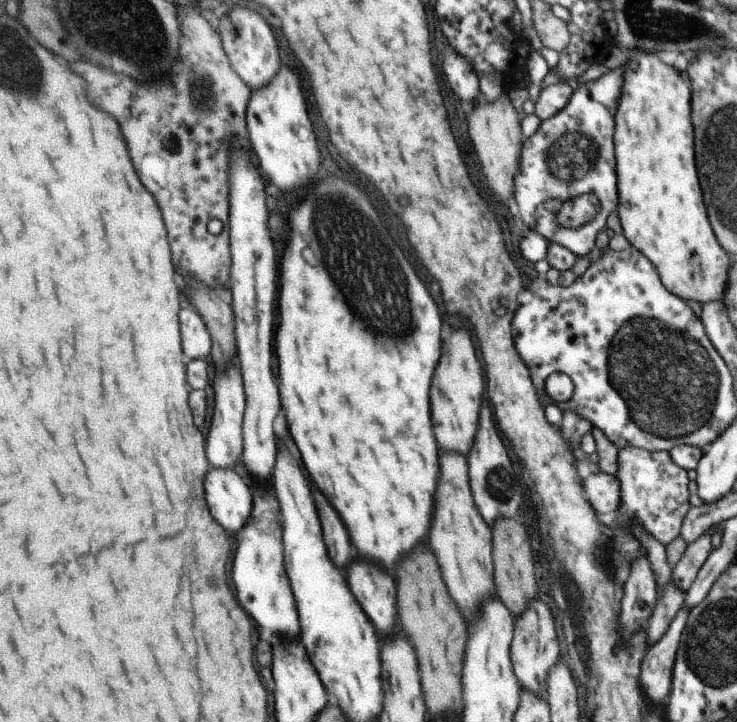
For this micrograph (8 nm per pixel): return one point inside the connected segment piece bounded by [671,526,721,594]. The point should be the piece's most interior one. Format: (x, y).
(696, 553)

